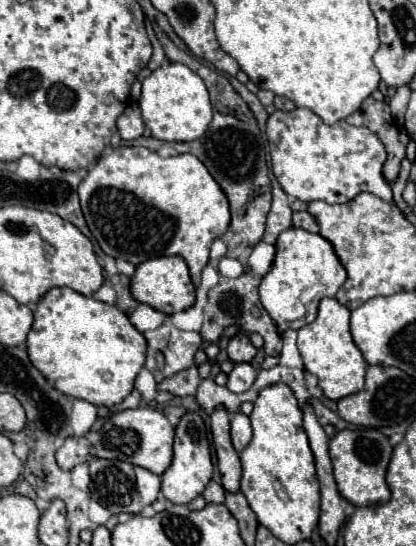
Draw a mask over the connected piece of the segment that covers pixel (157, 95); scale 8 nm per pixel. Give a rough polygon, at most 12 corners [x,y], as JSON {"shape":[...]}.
{"shape":[[167,62],[143,80],[151,136],[191,142],[211,122],[203,80]]}

